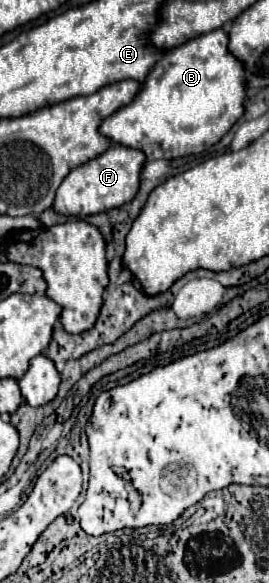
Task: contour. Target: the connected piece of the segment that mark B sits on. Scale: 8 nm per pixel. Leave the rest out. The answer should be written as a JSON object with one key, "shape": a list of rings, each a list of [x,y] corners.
{"shape":[[[224,28],[200,34],[168,50],[142,84],[132,104],[106,118],[100,132],[112,138],[114,144],[142,150],[148,162],[204,152],[244,114],[248,92],[244,62],[228,52],[228,34]]]}

